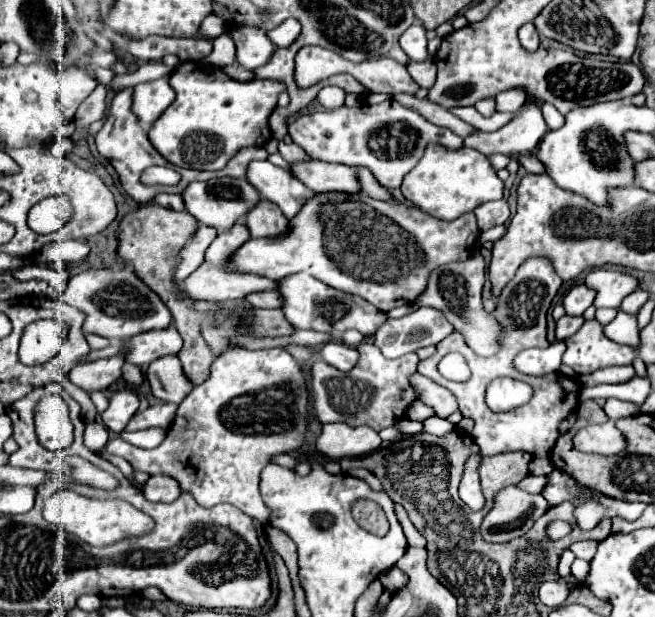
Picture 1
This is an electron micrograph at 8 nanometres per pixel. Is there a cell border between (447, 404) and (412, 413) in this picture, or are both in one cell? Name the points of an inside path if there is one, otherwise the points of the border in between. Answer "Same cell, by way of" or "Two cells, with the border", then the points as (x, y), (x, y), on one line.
Two cells, with the border (418, 400), (421, 400), (423, 401), (423, 403), (426, 403), (427, 405), (433, 407), (433, 409), (435, 409), (436, 411), (436, 416)

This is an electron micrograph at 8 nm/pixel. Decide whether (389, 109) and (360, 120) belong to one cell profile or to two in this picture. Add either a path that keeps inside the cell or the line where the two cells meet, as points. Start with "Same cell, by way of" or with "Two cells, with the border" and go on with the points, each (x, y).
Same cell, by way of (375, 118)

